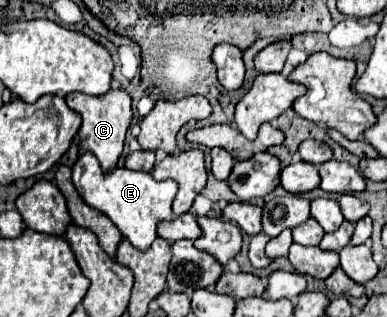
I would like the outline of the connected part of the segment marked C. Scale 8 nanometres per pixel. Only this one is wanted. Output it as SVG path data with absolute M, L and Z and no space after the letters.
M111 88L109 92L105 92L103 96L87 96L87 94L79 94L79 92L71 92L71 96L67 96L67 106L75 112L81 114L83 124L81 124L81 150L89 150L97 156L97 160L101 162L101 168L105 172L109 172L111 168L117 166L117 158L123 152L123 142L125 142L125 134L127 128L131 124L133 112L131 112L131 96L125 88Z

